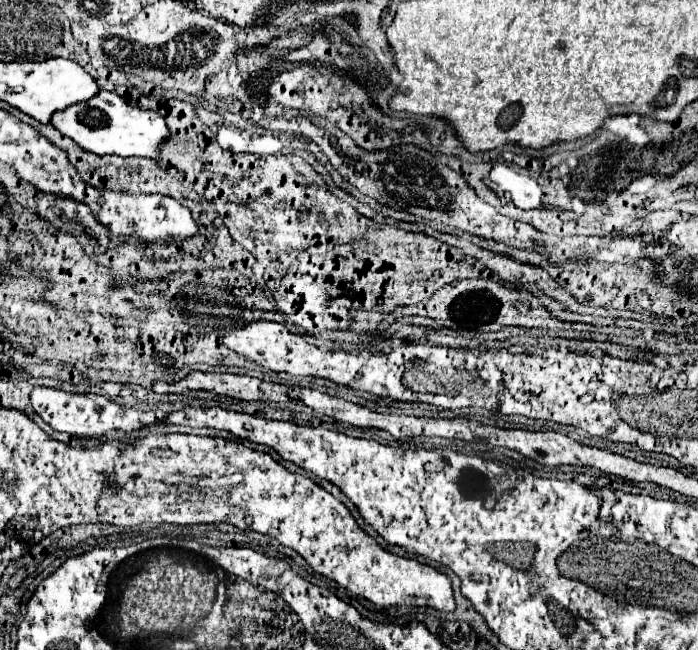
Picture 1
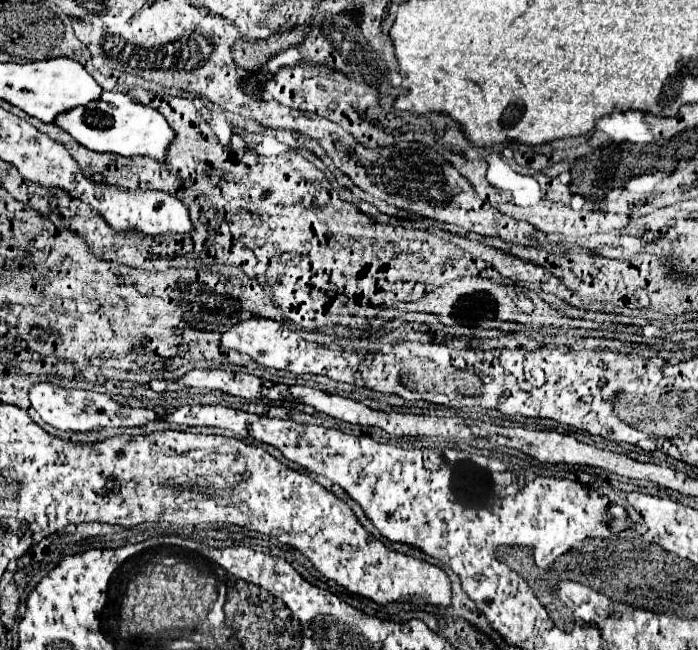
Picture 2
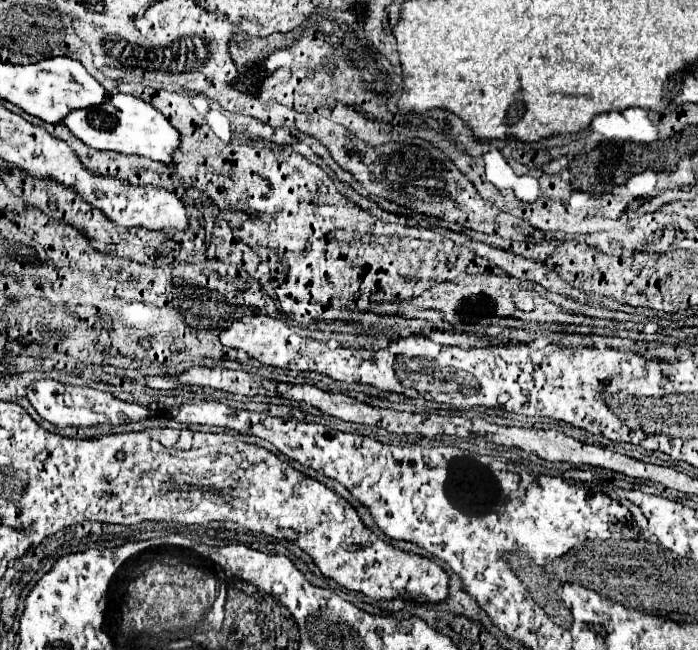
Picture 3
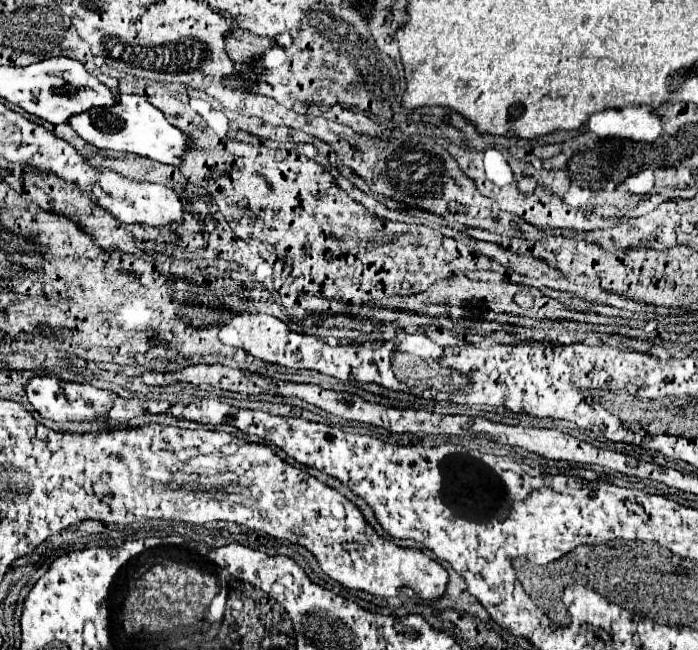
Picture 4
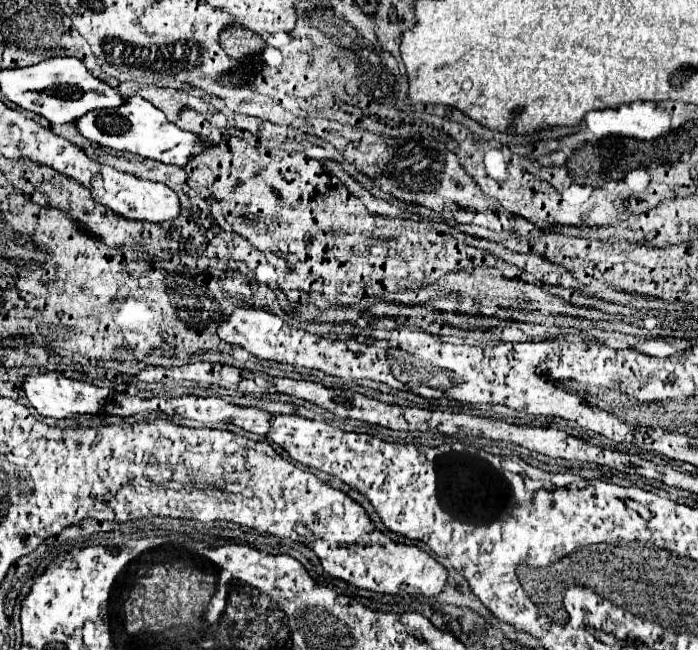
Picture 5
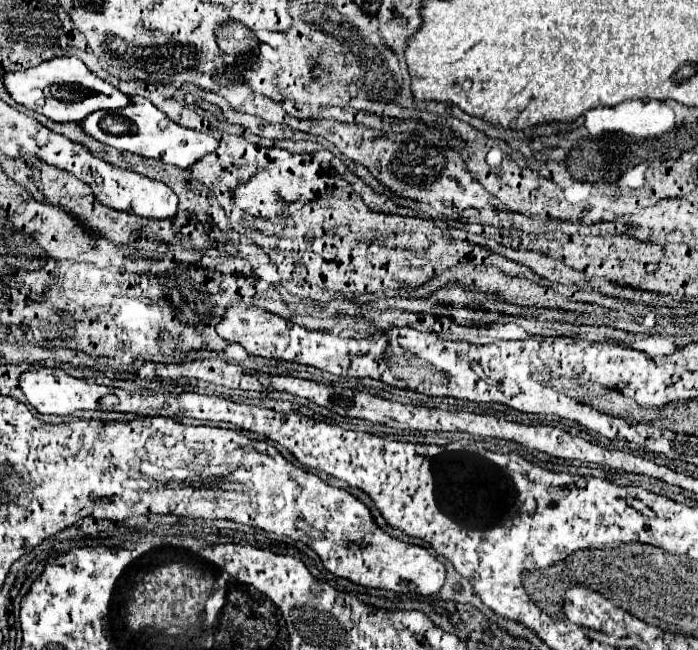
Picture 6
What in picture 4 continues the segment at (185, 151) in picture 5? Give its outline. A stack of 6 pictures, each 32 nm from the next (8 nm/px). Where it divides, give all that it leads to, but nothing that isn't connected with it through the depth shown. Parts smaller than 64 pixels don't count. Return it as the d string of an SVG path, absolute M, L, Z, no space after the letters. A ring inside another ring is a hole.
M120 96L120 104L112 108L92 108L92 112L82 112L80 116L72 116L68 124L82 136L86 142L96 148L108 148L118 152L132 152L150 160L158 160L162 164L180 166L182 158L190 150L190 136L182 130L174 128L166 116L148 104L142 96Z

